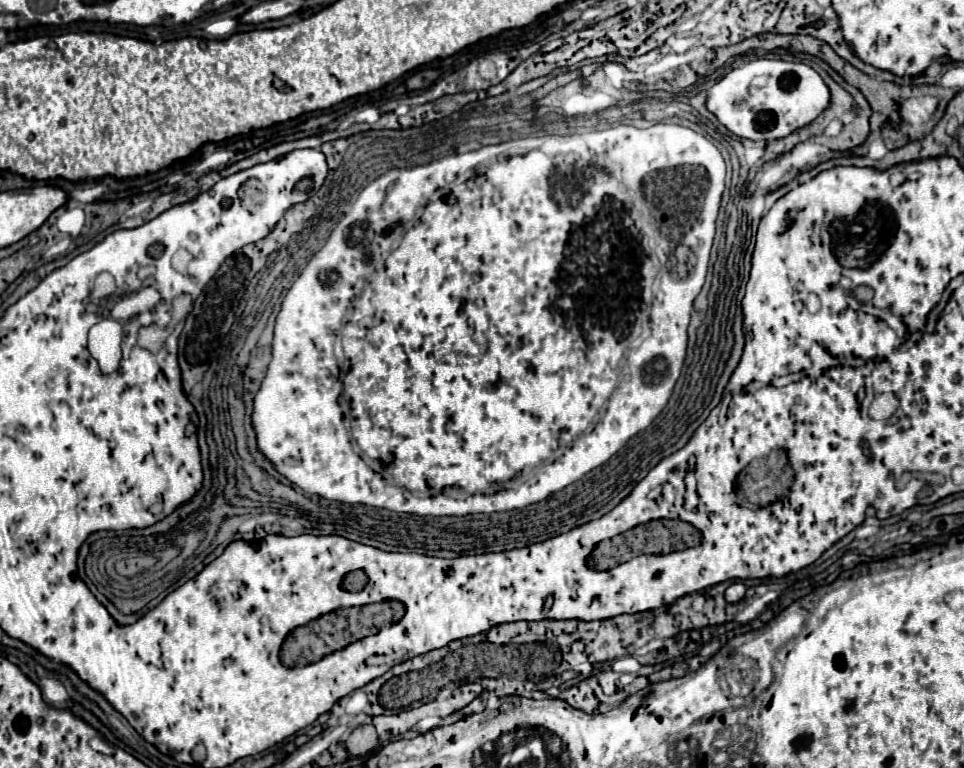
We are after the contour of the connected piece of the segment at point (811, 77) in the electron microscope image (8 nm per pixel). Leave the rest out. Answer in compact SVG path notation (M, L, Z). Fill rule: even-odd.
M755 59L729 71L707 93L707 109L737 137L753 141L783 139L821 115L831 103L829 87L803 63Z

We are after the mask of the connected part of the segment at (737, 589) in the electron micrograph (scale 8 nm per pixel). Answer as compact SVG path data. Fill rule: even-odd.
M733 583L733 585L729 585L727 591L725 591L725 599L727 599L729 603L739 603L739 601L743 599L745 591L747 591L747 589L745 589L743 583Z

